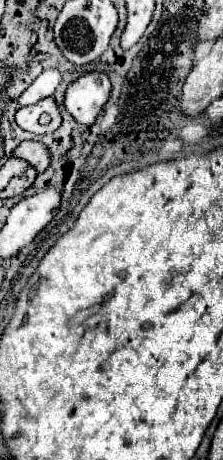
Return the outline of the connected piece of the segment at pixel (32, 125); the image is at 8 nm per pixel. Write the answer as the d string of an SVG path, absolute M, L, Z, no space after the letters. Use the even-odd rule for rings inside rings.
M54 98L38 100L32 106L22 106L16 112L16 124L34 134L52 134L62 122L58 104Z

